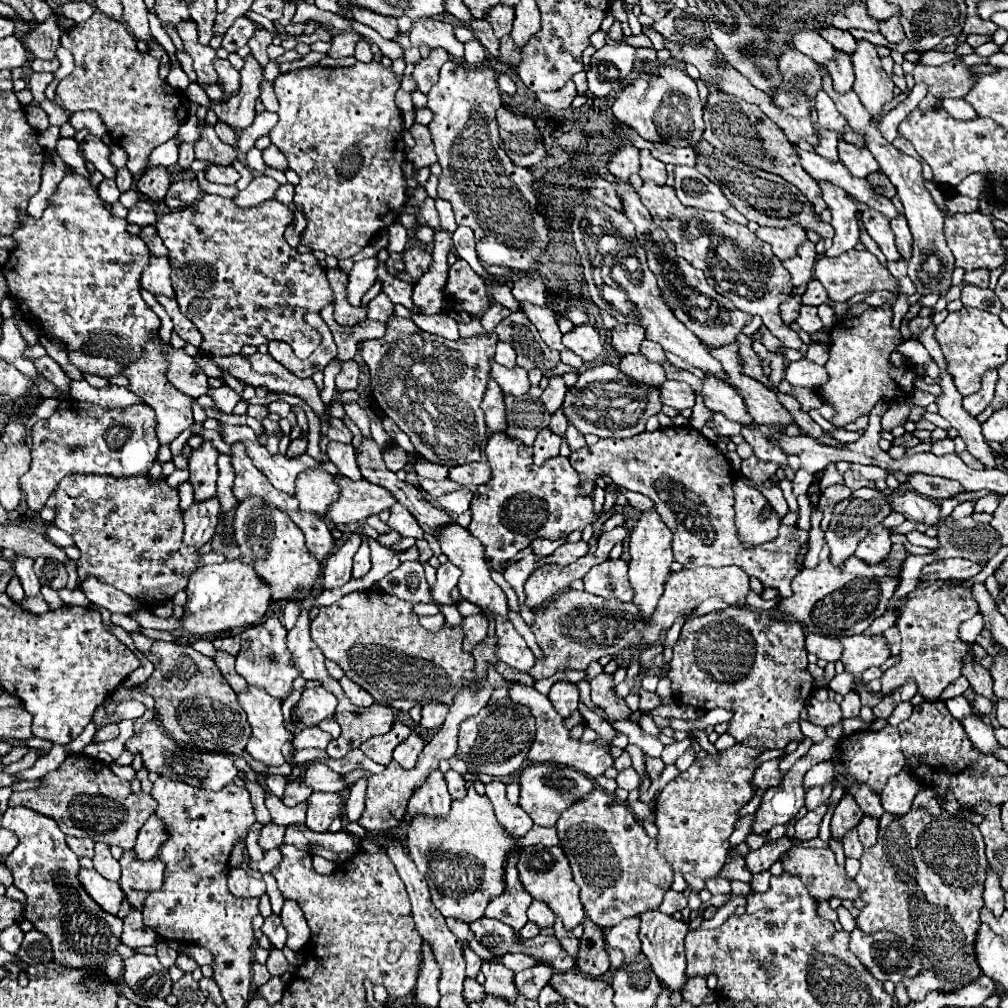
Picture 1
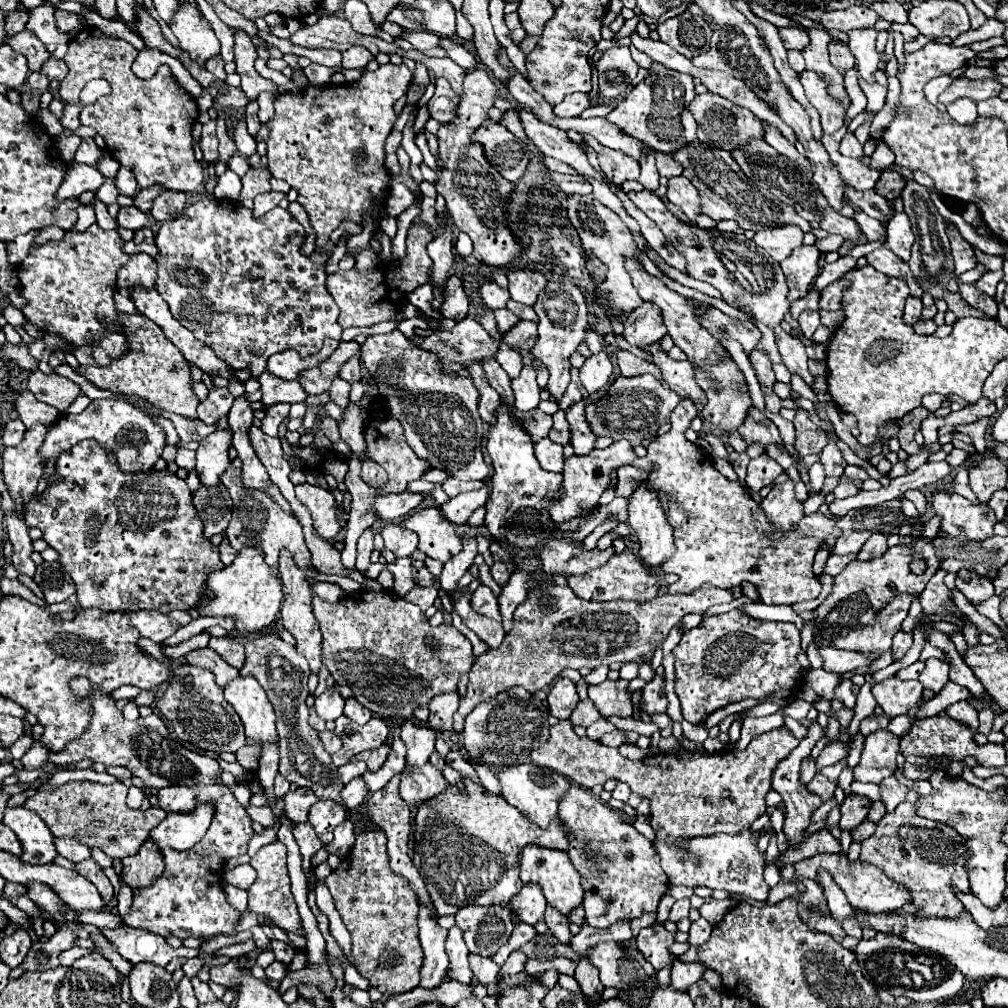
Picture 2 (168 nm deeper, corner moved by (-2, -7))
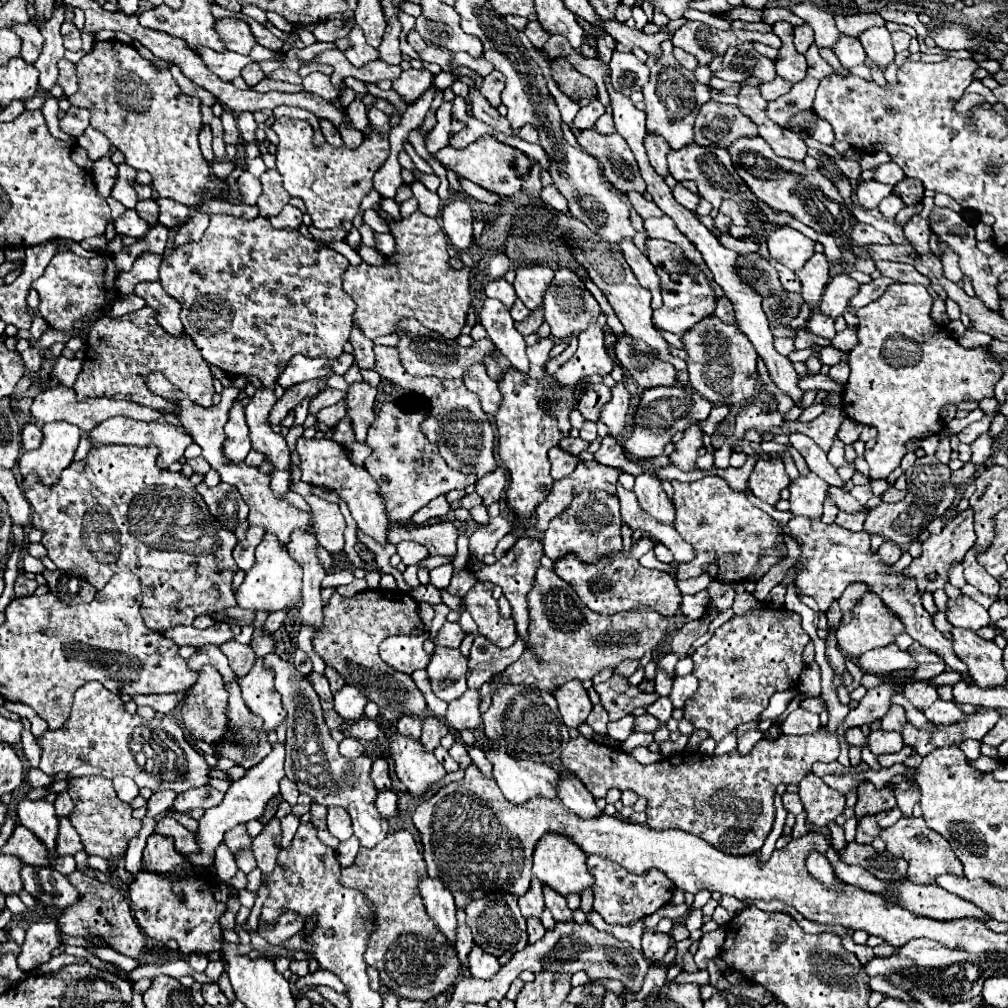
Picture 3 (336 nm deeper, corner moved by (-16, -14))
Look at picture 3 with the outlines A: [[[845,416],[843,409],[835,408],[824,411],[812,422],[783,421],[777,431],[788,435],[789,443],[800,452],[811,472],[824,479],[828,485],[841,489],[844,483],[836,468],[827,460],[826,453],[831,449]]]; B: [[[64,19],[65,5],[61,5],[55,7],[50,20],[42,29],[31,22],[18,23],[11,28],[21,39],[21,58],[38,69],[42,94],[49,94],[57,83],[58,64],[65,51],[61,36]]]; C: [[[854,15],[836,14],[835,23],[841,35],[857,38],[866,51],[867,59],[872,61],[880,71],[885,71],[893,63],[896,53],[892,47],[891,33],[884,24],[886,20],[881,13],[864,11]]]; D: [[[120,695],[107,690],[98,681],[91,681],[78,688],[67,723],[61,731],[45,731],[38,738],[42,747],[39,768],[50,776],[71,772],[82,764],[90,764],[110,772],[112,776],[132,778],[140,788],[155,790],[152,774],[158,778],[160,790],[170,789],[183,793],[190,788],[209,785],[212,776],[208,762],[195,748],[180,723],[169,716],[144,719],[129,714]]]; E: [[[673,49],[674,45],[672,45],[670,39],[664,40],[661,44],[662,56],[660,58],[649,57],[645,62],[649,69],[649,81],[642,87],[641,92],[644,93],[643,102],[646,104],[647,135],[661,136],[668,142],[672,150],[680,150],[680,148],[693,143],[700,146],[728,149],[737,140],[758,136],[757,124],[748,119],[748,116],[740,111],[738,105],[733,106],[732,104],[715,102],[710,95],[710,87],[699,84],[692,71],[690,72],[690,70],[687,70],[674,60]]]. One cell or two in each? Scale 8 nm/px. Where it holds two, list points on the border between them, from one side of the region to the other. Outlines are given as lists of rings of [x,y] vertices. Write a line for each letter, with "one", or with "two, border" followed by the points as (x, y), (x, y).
A: two, border (787, 434), (790, 431), (805, 433), (826, 452)
B: two, border (40, 29), (39, 31), (44, 40), (39, 56), (33, 64)
C: two, border (884, 27), (872, 26), (856, 36)
D: one
E: two, border (711, 98), (698, 109), (694, 121), (694, 142)

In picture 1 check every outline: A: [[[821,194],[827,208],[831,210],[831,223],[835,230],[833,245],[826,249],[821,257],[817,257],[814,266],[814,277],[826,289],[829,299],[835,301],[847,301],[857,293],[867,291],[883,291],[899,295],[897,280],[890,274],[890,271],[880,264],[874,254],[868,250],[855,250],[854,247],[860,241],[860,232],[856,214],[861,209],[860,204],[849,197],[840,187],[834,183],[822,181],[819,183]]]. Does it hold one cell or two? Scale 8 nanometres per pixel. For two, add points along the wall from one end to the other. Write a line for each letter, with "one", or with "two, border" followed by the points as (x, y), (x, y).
A: two, border (853, 249), (848, 249), (831, 257), (823, 255)

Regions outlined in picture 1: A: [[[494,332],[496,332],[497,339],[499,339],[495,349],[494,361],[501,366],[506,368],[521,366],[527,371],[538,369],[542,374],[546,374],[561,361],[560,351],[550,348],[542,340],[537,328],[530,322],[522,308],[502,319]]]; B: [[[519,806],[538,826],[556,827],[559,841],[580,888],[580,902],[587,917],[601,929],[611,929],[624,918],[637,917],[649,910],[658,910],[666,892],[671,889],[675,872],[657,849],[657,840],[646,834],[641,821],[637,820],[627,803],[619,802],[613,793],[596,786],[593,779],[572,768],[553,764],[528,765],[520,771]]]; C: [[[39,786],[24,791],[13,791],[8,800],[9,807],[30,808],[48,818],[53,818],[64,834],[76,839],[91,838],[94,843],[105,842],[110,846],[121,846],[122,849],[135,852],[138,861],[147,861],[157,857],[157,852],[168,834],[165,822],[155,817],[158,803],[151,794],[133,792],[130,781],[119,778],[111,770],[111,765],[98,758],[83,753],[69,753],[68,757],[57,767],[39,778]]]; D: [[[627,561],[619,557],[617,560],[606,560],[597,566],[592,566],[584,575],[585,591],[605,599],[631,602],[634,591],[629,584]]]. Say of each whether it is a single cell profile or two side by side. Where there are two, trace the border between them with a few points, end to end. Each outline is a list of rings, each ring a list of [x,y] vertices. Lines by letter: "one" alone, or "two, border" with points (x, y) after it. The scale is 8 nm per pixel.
A: two, border (499, 341), (505, 341), (511, 346), (516, 354), (517, 365)
B: two, border (596, 786), (588, 795), (581, 797), (570, 805), (559, 816), (555, 824), (556, 826)
C: two, border (154, 815), (139, 828), (131, 848)
D: one

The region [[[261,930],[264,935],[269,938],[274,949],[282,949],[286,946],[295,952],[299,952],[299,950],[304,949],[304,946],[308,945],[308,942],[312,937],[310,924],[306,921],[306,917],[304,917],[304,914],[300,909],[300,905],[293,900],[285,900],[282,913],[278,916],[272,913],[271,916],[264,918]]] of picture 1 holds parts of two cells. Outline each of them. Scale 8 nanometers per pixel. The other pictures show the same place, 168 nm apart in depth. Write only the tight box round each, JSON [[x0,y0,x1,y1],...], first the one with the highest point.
[[279,900,312,952],[261,914,287,949]]

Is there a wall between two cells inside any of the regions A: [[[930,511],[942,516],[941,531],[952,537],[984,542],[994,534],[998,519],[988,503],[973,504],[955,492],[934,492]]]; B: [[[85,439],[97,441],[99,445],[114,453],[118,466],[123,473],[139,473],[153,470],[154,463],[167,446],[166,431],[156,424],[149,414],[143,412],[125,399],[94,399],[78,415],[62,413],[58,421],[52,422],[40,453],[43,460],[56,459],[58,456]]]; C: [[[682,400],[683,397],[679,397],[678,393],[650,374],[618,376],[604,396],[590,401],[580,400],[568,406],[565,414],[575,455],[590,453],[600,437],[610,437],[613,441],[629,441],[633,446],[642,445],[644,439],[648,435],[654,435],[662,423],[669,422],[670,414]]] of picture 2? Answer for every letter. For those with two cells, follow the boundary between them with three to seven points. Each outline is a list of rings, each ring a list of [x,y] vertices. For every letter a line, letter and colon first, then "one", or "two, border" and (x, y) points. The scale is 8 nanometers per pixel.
A: one
B: one
C: two, border (588, 401), (584, 408), (584, 416), (589, 427), (597, 437)

